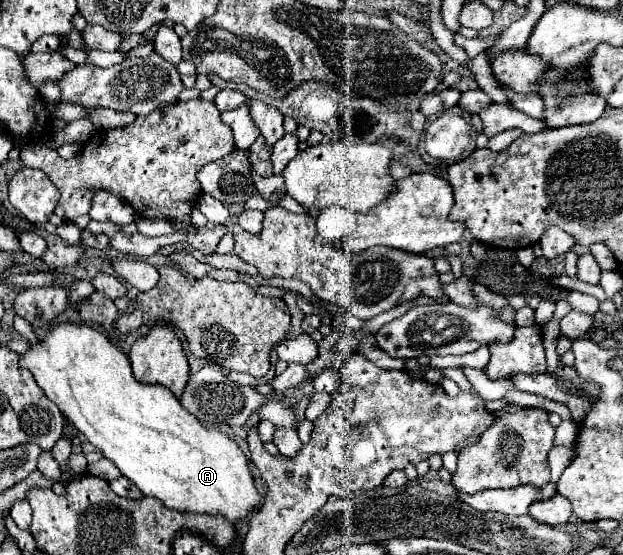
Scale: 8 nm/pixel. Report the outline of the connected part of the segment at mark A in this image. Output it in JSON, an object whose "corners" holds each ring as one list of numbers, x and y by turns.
{"corners":[[64,321,52,327,38,345,28,345,26,353,20,353,20,367,34,375,46,397,54,401,74,427,84,433,86,439,98,447,104,457,110,459,146,497,156,497,176,511,222,515,230,523,238,523,258,507,260,493,254,487,248,459,236,441,220,431,206,429,194,415,180,409,180,401,164,385,136,381,126,353,118,345,110,343,98,329,84,323]]}

